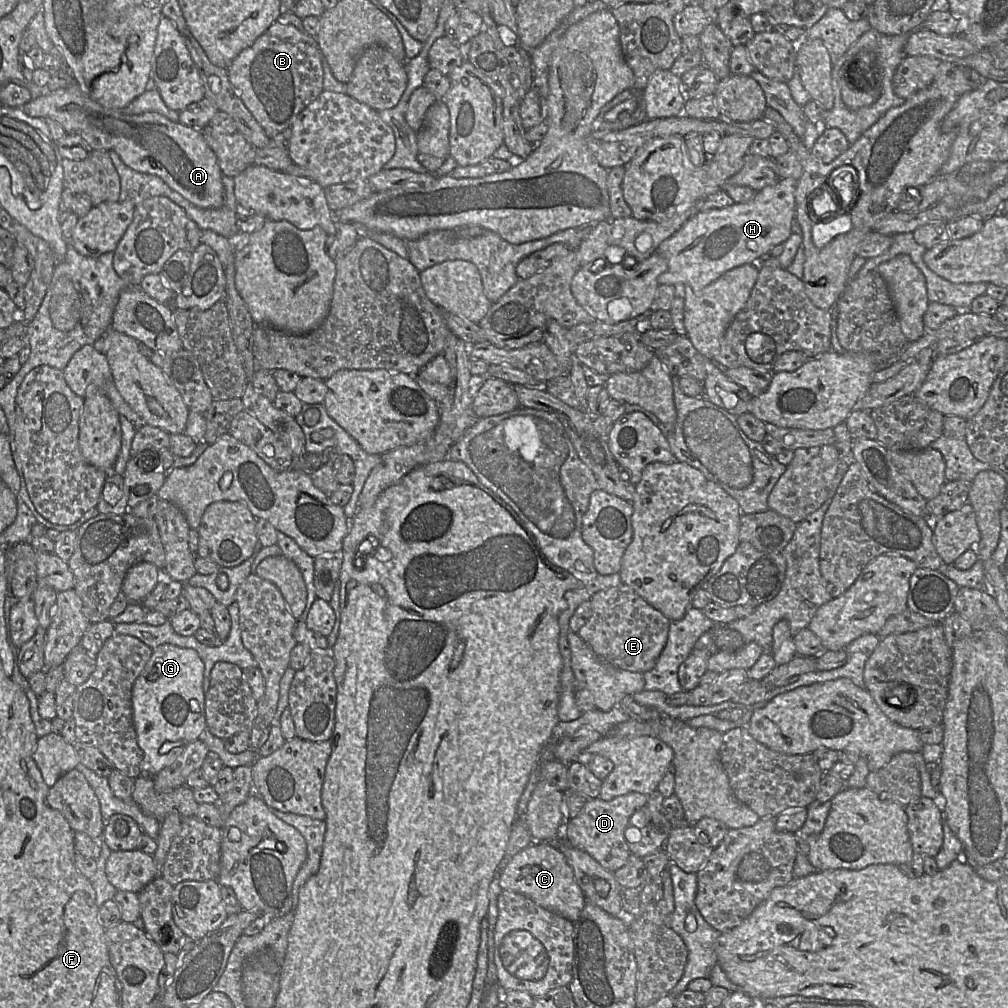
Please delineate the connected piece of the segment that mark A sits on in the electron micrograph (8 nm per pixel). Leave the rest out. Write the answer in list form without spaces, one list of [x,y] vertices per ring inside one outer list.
[[[75,80],[66,88],[46,90],[39,97],[26,103],[22,110],[30,117],[51,118],[59,123],[67,134],[80,136],[92,150],[115,151],[127,166],[138,172],[160,177],[174,191],[199,208],[216,209],[224,203],[221,168],[215,153],[199,129],[172,122],[156,112],[132,115],[120,109],[105,108],[87,97]]]

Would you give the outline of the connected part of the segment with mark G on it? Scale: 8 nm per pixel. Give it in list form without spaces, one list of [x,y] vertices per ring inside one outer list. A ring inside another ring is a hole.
[[[162,644],[153,649],[132,688],[134,727],[137,743],[143,751],[141,775],[155,776],[171,765],[185,749],[185,746],[180,746],[160,754],[159,749],[165,742],[195,741],[207,727],[203,678],[204,662],[194,649],[172,644]]]

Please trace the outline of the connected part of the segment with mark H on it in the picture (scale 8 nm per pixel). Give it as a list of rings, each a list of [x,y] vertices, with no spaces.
[[[793,178],[780,179],[776,184],[766,186],[756,192],[753,198],[747,202],[700,211],[688,219],[656,250],[668,262],[668,269],[657,278],[658,285],[687,284],[693,290],[698,291],[717,280],[725,272],[744,264],[753,263],[776,245],[783,244],[791,234],[792,224],[796,216],[795,191],[797,183],[798,180]]]

